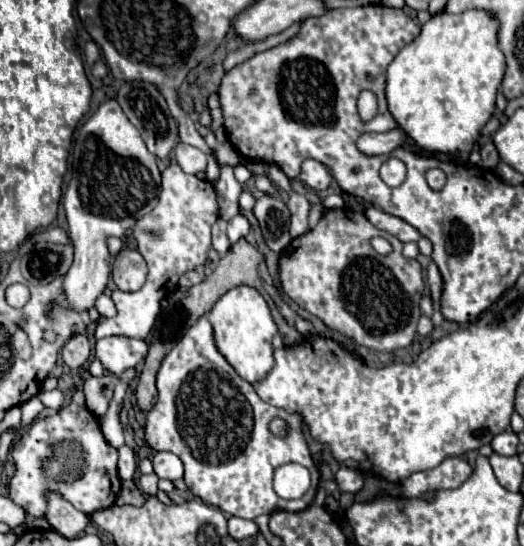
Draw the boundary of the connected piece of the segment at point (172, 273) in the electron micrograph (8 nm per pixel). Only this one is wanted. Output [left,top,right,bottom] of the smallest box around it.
[96,165,218,339]

